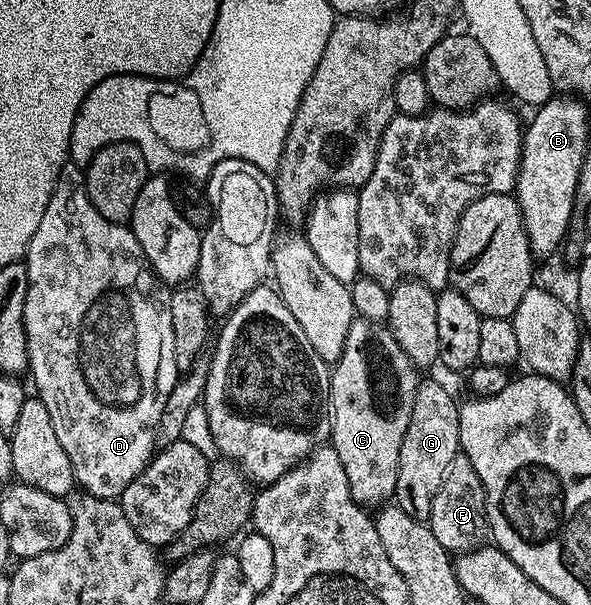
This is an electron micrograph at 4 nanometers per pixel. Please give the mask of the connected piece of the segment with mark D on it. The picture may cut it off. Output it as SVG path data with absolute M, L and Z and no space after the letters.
M68 164L59 174L57 184L53 188L53 196L49 200L49 208L45 208L45 216L41 216L41 225L33 232L33 240L29 244L26 256L27 291L25 292L25 336L27 337L27 365L29 375L35 381L34 393L49 408L49 420L53 420L53 428L57 431L57 440L61 448L65 448L65 456L69 456L69 464L73 464L76 483L86 493L98 498L112 500L122 499L125 488L141 476L143 469L149 465L157 450L157 431L161 412L173 392L181 371L177 368L173 356L173 312L169 312L171 290L155 275L149 264L141 244L137 244L137 236L126 225L110 222L93 208L87 195L85 174L80 167Z

